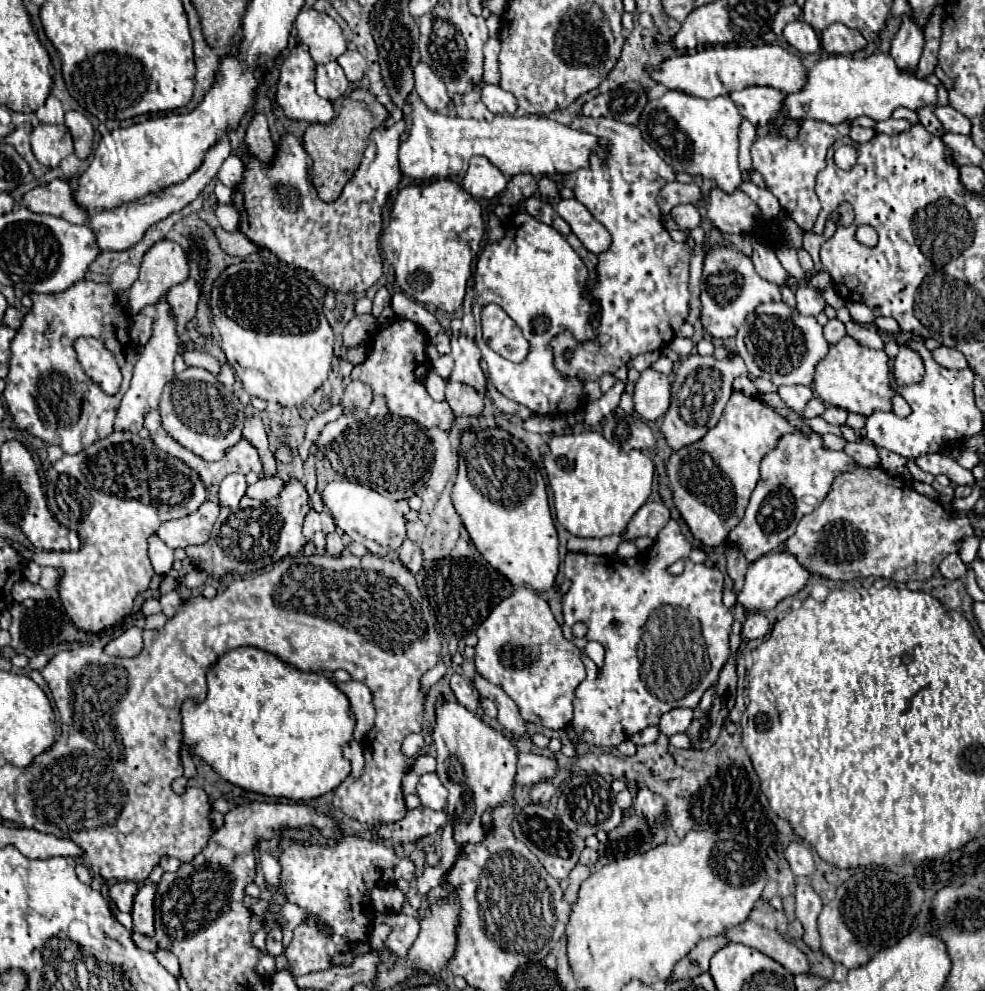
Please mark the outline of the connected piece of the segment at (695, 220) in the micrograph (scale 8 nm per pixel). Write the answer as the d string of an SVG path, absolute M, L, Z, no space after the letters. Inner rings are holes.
M683 203L683 205L673 207L671 217L675 219L675 223L677 223L681 229L689 229L689 231L695 229L695 227L701 223L701 215L699 215L699 211L695 209L695 205L691 205L691 203Z

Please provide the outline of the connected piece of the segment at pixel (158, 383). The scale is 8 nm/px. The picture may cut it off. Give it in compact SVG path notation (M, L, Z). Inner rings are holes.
M163 299L157 307L157 319L153 325L153 337L151 341L145 345L145 351L141 355L141 359L135 363L135 371L133 371L133 379L131 379L131 387L129 391L123 395L121 405L117 409L117 417L115 417L115 431L129 431L129 433L139 433L139 429L143 427L143 419L149 411L157 409L159 399L161 399L161 391L165 387L165 383L169 383L173 379L173 357L179 353L179 337L175 333L175 321L169 315L169 305Z

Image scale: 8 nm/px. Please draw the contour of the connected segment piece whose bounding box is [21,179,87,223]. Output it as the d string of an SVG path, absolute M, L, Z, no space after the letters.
M53 179L47 185L39 185L31 189L29 193L23 195L21 203L31 209L33 213L43 213L43 215L55 215L63 217L69 223L85 223L87 211L81 209L73 201L71 185L63 179Z

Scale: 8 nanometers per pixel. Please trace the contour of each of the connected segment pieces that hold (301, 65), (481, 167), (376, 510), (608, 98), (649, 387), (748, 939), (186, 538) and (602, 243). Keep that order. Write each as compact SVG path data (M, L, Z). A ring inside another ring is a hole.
M299 43L283 59L281 69L279 69L279 81L277 81L275 99L287 119L307 121L307 123L329 123L333 119L333 115L335 115L333 105L329 99L323 99L317 95L317 91L313 87L313 79L315 79L315 61L309 55L309 47Z
M473 157L469 161L467 175L463 177L463 189L475 199L495 199L507 187L507 177L493 167L485 157Z
M347 479L333 481L323 491L323 503L329 507L335 525L343 529L353 541L365 545L375 555L389 555L401 547L405 541L405 517L395 509L393 501L385 499L377 491L363 487L359 483L349 483Z
M625 83L615 91L607 91L587 101L581 107L585 117L607 117L621 123L637 123L643 107L647 103L647 93L639 83Z
M645 369L641 377L635 383L635 411L645 419L645 421L655 421L665 415L669 409L669 397L671 397L671 383L669 377L655 371L655 369Z
M749 919L737 927L729 927L729 931L725 931L725 937L733 943L743 943L761 951L763 955L769 955L773 961L781 963L787 971L795 975L809 971L807 957L793 943L789 943L777 931L765 929Z
M205 501L193 515L165 521L157 529L157 535L171 549L177 549L177 547L185 549L189 545L199 545L209 539L211 527L213 527L217 515L219 515L219 503Z
M561 199L557 205L557 213L571 225L571 231L579 237L579 241L595 255L603 253L611 245L609 231L593 219L583 203L577 199Z

